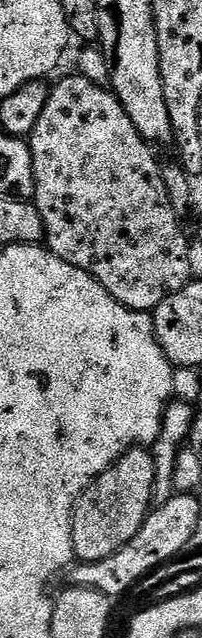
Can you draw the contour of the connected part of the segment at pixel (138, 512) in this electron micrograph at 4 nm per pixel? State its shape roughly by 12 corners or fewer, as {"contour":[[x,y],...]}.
{"contour":[[135,447],[78,501],[79,562],[120,552],[152,512],[155,454]]}

